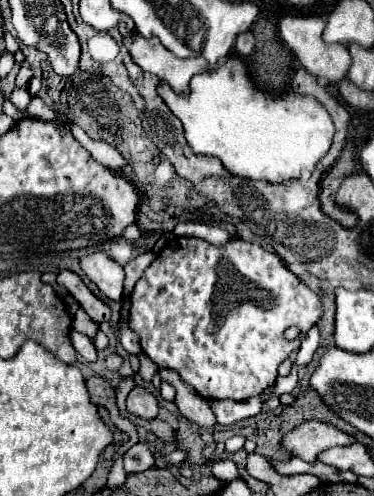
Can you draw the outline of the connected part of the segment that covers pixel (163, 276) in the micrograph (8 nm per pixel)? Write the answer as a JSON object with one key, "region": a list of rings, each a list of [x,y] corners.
{"region":[[[175,238],[173,242],[169,242],[159,254],[157,258],[153,260],[153,264],[149,266],[149,270],[145,270],[145,274],[141,276],[141,280],[137,282],[133,294],[131,294],[131,318],[129,318],[129,324],[135,332],[139,332],[141,336],[141,348],[143,352],[159,366],[159,368],[173,368],[181,374],[181,378],[191,384],[199,396],[207,398],[207,400],[247,400],[251,396],[257,396],[261,394],[263,390],[267,390],[275,378],[277,378],[277,368],[281,362],[285,362],[289,358],[289,354],[293,350],[299,348],[301,344],[301,338],[293,340],[293,342],[287,342],[283,338],[283,330],[287,326],[293,326],[297,324],[305,334],[319,322],[319,318],[323,316],[323,304],[321,304],[321,298],[317,292],[313,292],[311,288],[307,288],[293,272],[289,272],[283,264],[283,260],[269,252],[269,250],[263,250],[259,244],[253,244],[253,242],[245,242],[245,240],[239,240],[239,238],[233,238],[229,240],[225,246],[213,246],[201,238]]]}

